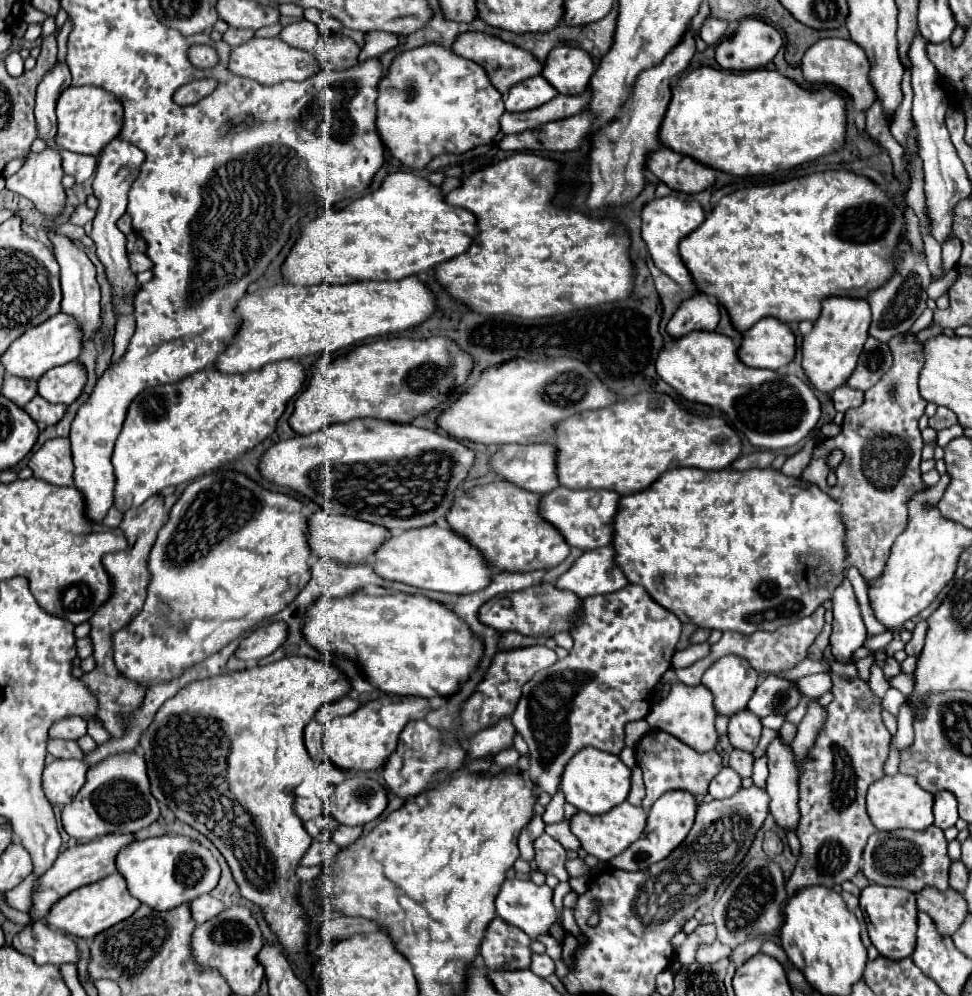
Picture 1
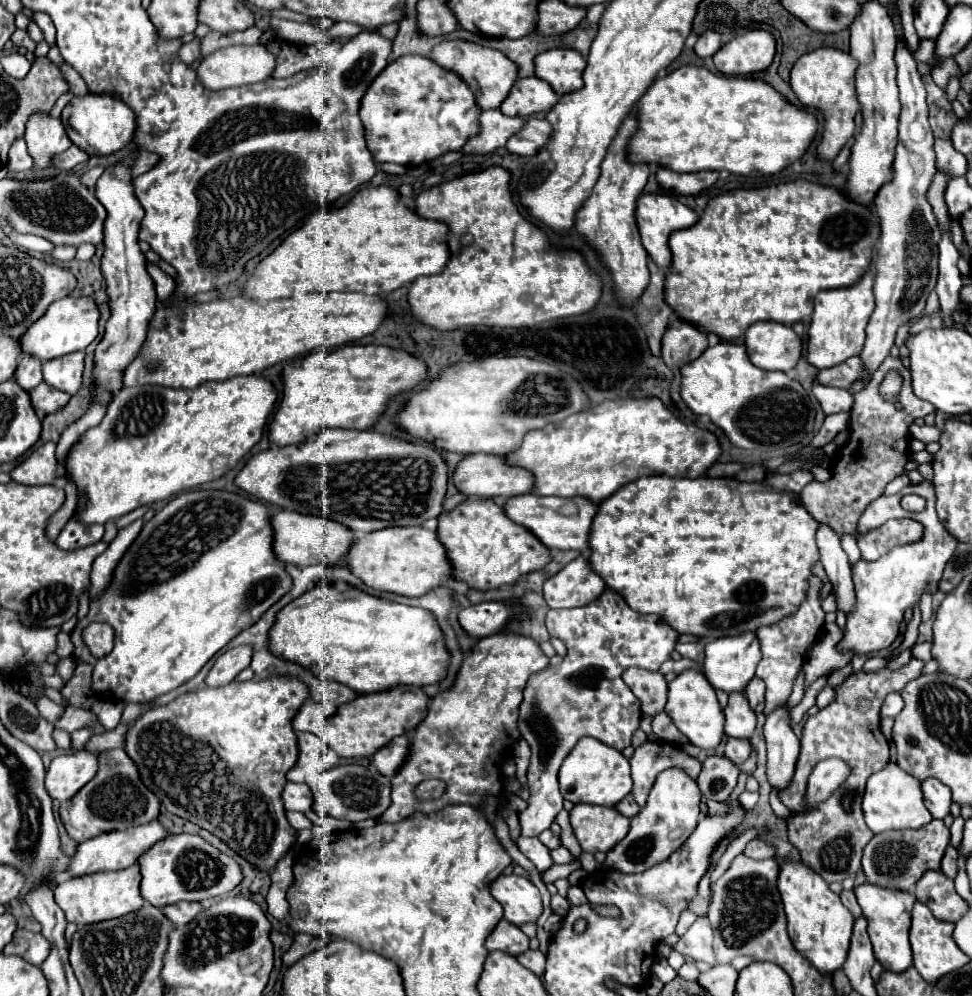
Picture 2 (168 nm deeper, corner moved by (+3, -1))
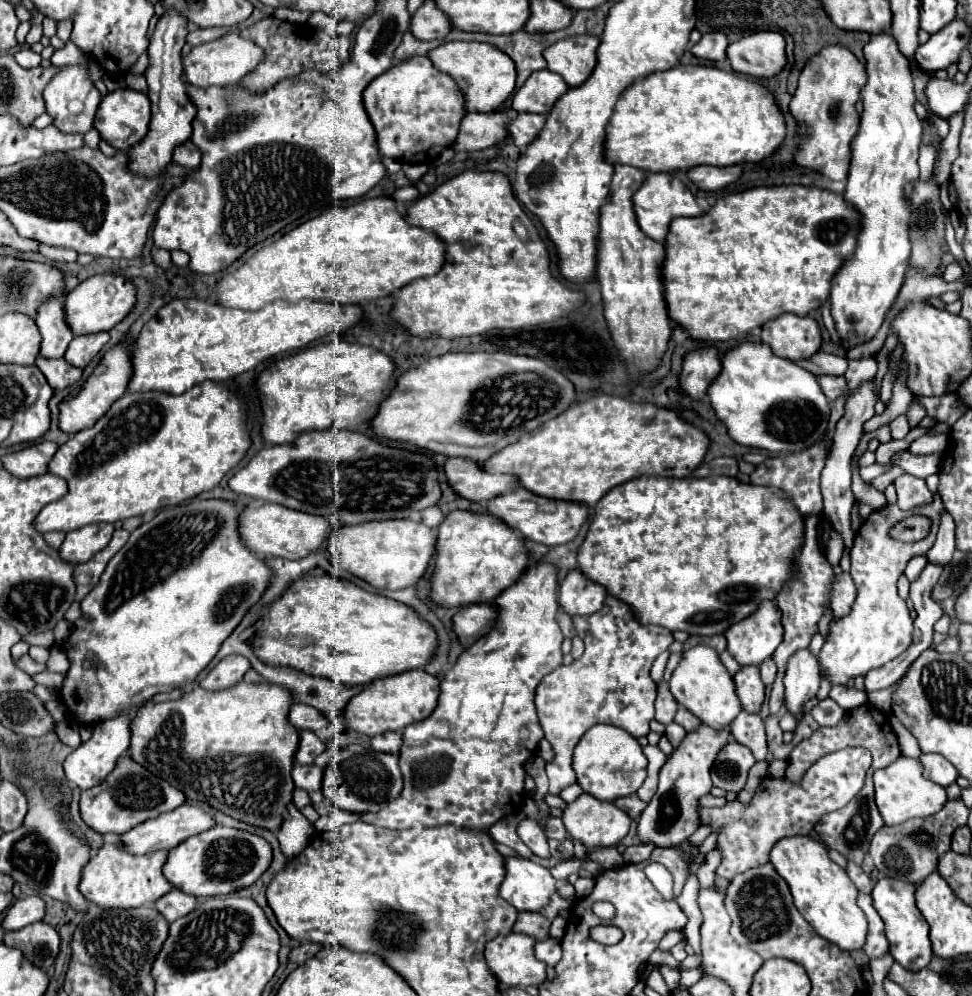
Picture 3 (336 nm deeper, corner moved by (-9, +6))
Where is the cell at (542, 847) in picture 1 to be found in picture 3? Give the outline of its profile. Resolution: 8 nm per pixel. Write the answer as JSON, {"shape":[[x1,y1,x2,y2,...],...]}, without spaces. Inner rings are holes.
{"shape":[[524,820,520,826,518,826,518,836,520,840,540,858,550,858,550,848,548,848,548,838,544,834,544,830,540,828,538,822,534,820]]}

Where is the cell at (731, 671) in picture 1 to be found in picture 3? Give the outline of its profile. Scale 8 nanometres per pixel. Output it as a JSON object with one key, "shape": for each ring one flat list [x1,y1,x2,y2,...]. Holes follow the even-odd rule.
{"shape":[[766,600,752,616,724,632,728,652,740,666,760,666,782,642,782,624,776,600]]}

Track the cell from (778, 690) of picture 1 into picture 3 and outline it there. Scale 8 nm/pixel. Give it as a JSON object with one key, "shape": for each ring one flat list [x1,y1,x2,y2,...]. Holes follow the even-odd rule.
{"shape":[[768,658,766,662,762,662,760,674,762,674,762,682,764,682,766,686,770,686,770,684,774,682,774,678,776,678,776,664,774,664,772,658]]}

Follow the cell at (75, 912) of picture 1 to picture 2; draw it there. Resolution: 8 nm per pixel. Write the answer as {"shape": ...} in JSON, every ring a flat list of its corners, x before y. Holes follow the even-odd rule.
{"shape":[[134,863,120,871,100,871,84,877,68,877,54,889,54,897,60,909,66,913,66,921,72,921,76,925,88,925,92,921,106,921,138,911,146,903,140,895,140,879,140,865]]}

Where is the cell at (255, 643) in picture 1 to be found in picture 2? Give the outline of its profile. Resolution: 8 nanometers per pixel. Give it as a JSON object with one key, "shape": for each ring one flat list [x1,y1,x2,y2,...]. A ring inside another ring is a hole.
{"shape":[[234,647,226,653,222,653,214,667,210,669,210,673,206,675,204,683,208,687,222,687,228,685,230,681,234,681,234,677,246,669,250,665,250,657,252,657,252,649,250,647]]}

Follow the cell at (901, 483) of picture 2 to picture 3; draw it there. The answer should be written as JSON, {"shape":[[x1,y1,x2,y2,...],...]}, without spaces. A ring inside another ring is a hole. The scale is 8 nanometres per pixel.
{"shape":[[902,474,900,478,896,478,896,492,898,492,898,506,902,510,910,510,914,506,920,506,924,500,930,498,930,490,925,480,920,480,916,476,910,474],[918,482,922,484,918,488]]}

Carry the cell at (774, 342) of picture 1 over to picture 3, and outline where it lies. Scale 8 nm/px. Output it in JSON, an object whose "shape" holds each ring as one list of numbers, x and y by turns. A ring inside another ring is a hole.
{"shape":[[782,314,762,326,762,342,766,342,776,356,802,360,818,352,822,336,814,318]]}

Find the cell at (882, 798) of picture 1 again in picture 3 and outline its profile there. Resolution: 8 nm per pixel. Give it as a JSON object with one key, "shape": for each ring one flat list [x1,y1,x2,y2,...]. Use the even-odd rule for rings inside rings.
{"shape":[[900,756,890,766,874,772,874,788,876,788,876,806,886,822,886,826,902,824,910,818,922,818,936,814,946,804,946,792,942,786,926,780,922,776,920,760]]}

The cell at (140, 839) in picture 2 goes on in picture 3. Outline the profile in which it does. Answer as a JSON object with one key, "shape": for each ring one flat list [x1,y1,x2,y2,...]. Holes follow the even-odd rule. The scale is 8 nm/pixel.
{"shape":[[180,806,172,812,166,812,158,818,152,818,150,822,142,822,138,826,134,826,134,830,128,830,124,836,118,836,118,842,122,844,122,848,134,856,142,856,142,854,148,854,152,850,170,850,174,846,178,846,180,842,184,842,186,838,194,836,194,834,200,834,208,828,214,826,214,820,202,812,200,808,196,806]]}

